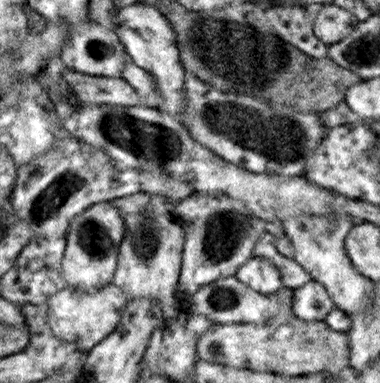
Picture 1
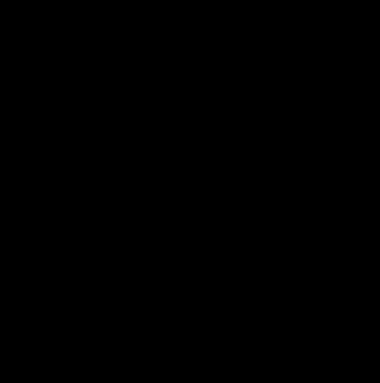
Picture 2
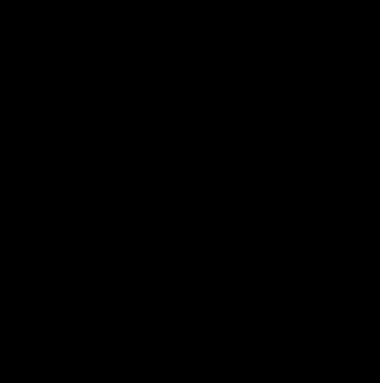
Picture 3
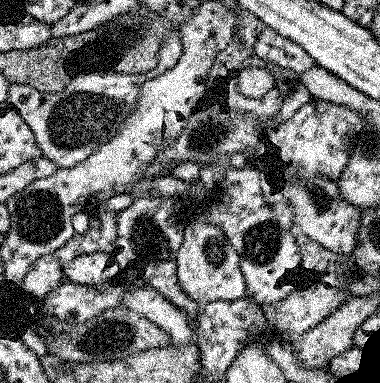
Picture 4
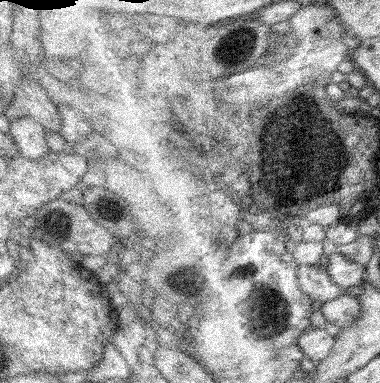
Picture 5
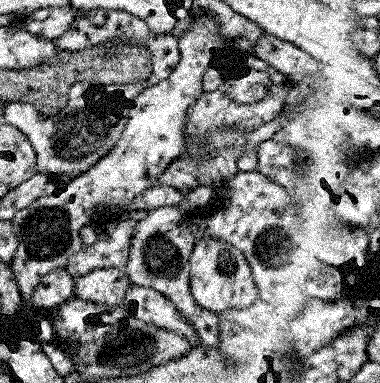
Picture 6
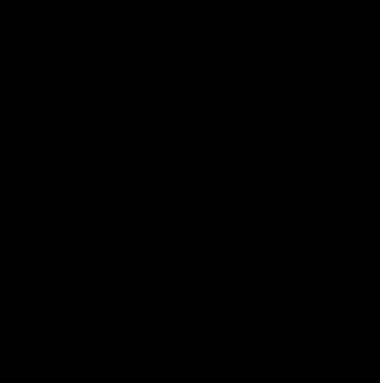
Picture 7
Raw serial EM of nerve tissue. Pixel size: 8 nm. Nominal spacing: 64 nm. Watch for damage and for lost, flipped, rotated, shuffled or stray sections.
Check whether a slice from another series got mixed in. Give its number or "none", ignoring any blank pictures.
5

